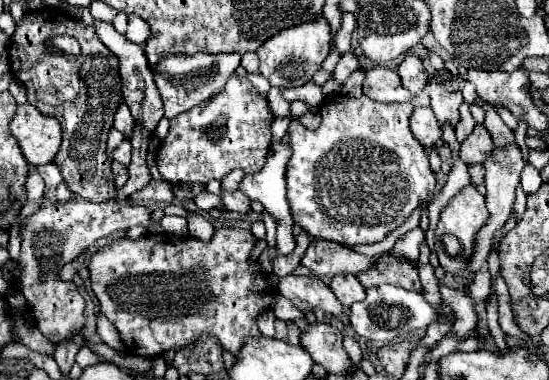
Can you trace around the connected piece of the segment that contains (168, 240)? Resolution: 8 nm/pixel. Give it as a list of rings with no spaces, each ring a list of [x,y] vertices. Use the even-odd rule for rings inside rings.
[[[219,228],[209,242],[193,236],[147,234],[139,240],[115,240],[99,248],[89,262],[89,278],[95,296],[99,298],[101,312],[119,330],[127,354],[155,358],[167,350],[181,350],[183,346],[199,342],[203,336],[213,336],[221,342],[225,352],[239,356],[245,338],[259,336],[257,316],[275,306],[277,288],[259,262],[251,262],[251,250],[257,238],[249,230]]]

